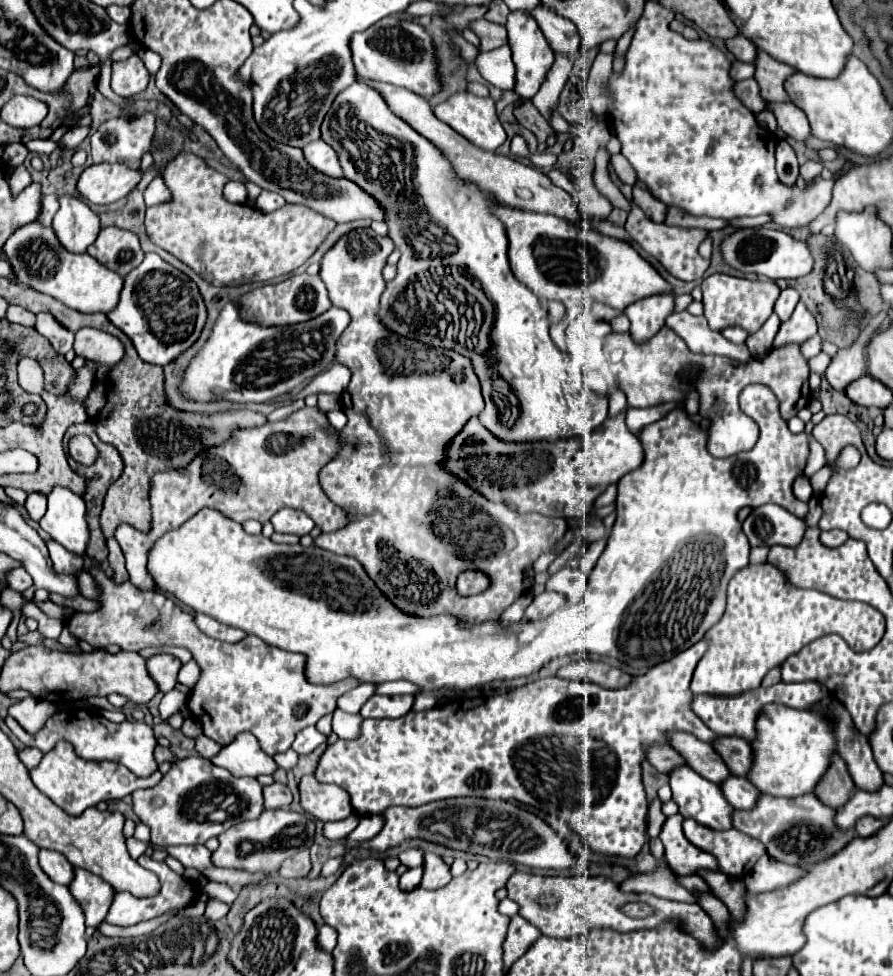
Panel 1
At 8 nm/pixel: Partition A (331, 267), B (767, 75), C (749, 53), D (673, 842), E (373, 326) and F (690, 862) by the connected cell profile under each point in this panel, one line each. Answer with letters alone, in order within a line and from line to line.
A E
B
C
D F

